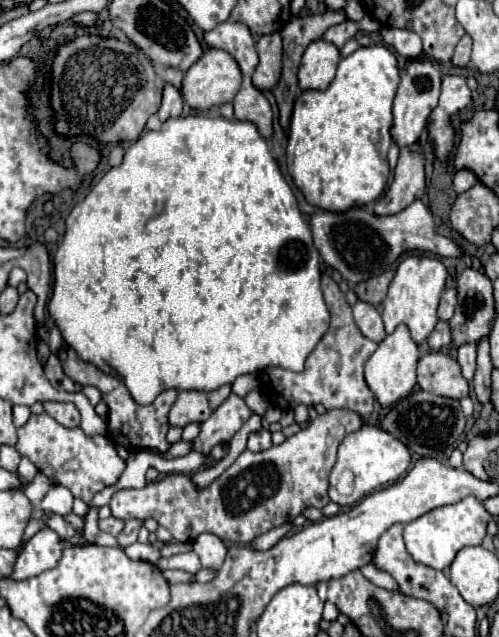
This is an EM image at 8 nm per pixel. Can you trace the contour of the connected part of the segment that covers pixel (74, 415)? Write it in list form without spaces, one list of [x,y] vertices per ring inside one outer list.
[[[47,401],[43,403],[45,413],[49,417],[53,417],[57,423],[61,423],[63,427],[77,427],[79,425],[79,411],[73,403],[53,403]]]

